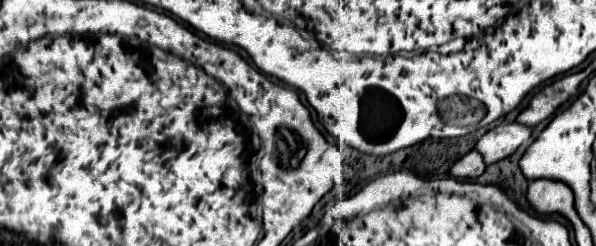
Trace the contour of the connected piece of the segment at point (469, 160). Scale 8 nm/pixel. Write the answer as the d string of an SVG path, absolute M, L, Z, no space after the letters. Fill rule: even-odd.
M472 150L472 152L464 154L458 162L452 164L450 176L454 176L454 178L476 178L484 172L484 168L486 168L486 164L482 162L480 154L476 150Z

